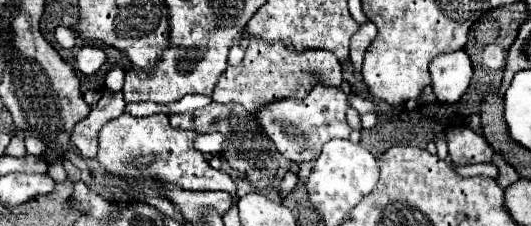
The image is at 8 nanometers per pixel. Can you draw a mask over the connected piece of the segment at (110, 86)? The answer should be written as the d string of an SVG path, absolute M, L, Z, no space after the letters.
M113 67L107 71L105 75L105 89L111 91L111 93L117 93L123 89L123 77L125 77L125 71L121 67Z

